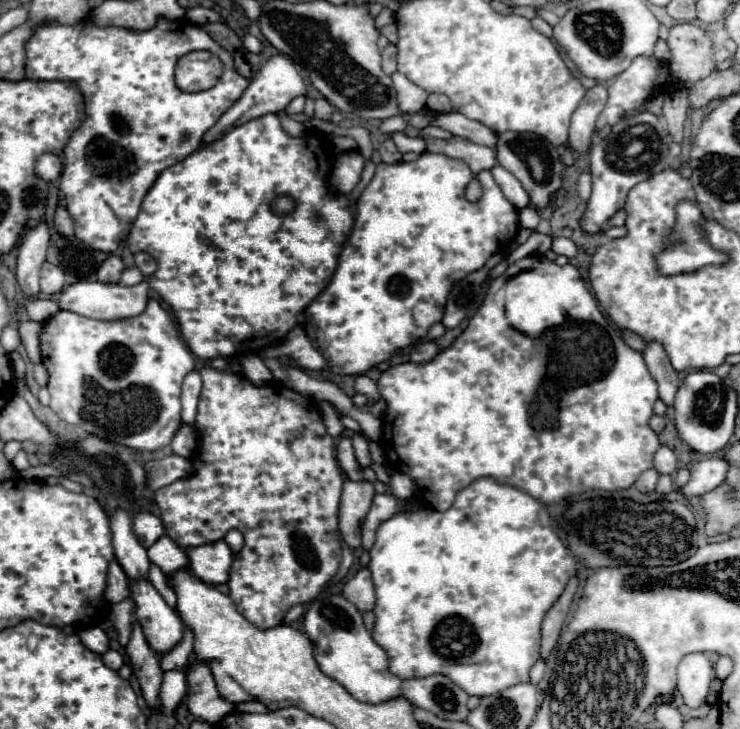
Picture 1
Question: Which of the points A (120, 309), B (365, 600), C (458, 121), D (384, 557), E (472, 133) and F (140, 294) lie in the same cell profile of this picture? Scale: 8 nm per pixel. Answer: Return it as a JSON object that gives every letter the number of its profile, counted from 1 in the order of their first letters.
{"A":1,"B":2,"C":3,"D":4,"E":3,"F":1}

